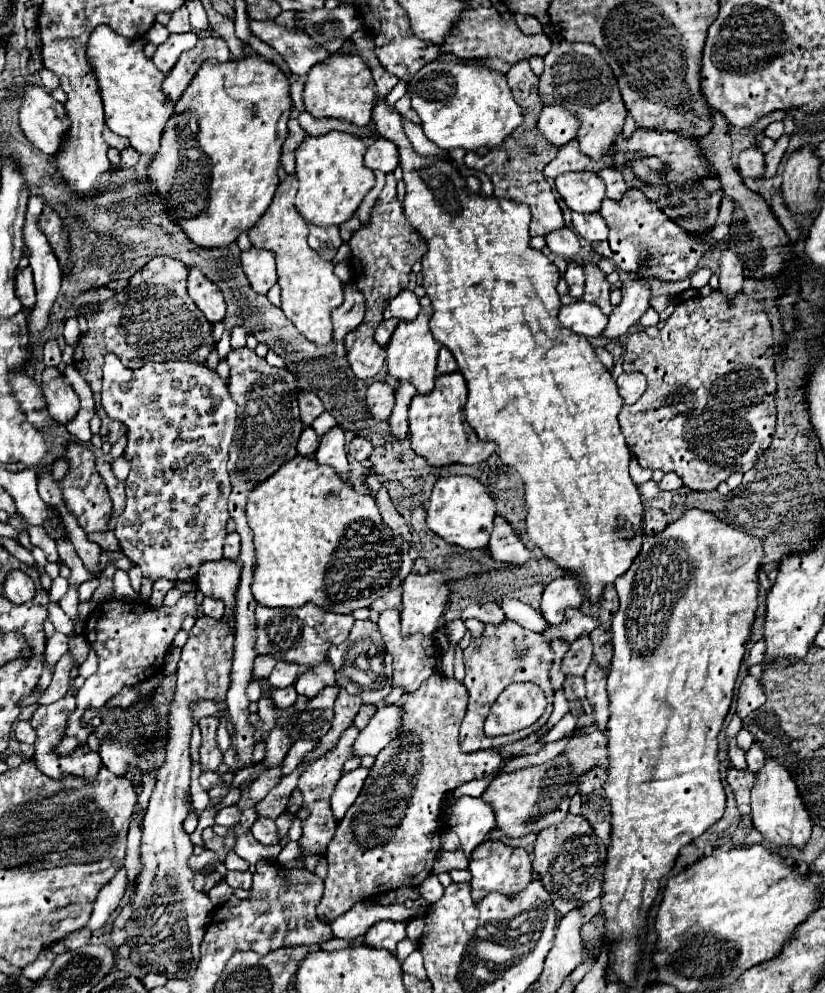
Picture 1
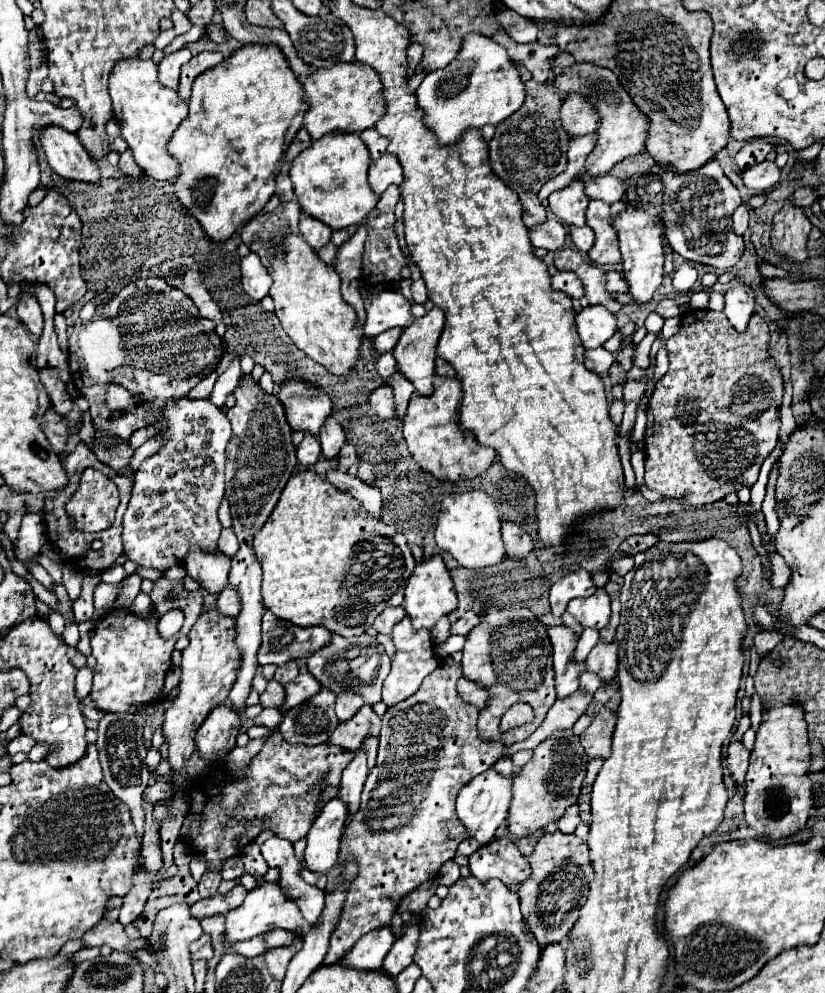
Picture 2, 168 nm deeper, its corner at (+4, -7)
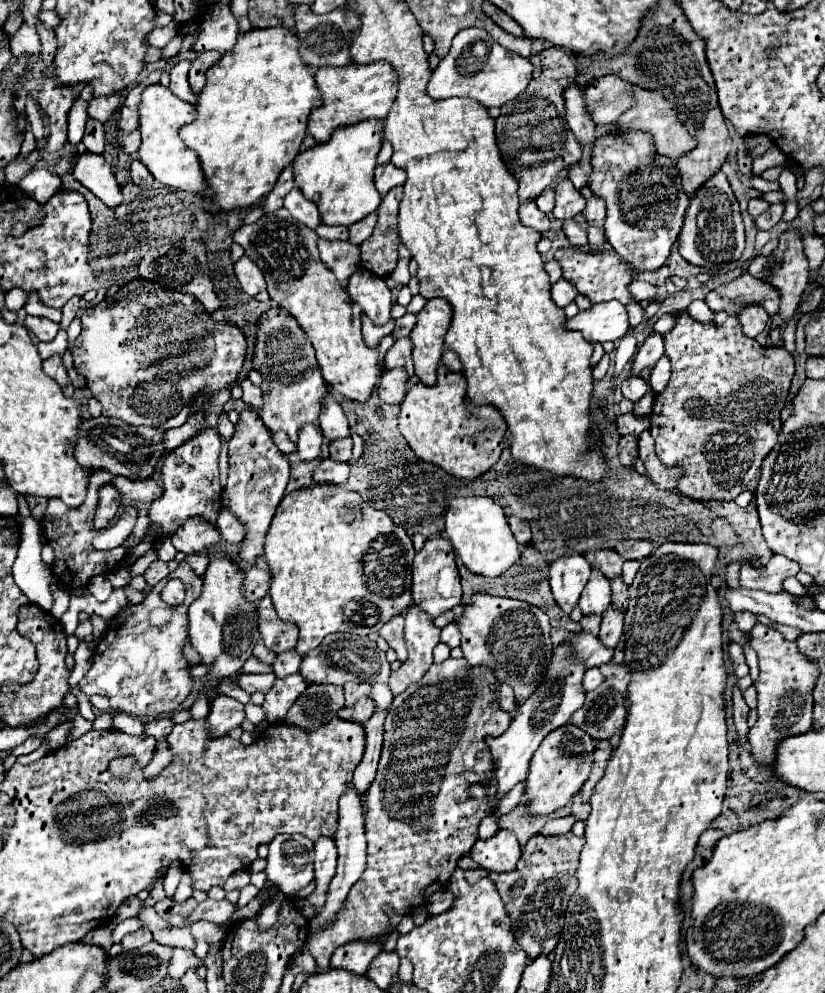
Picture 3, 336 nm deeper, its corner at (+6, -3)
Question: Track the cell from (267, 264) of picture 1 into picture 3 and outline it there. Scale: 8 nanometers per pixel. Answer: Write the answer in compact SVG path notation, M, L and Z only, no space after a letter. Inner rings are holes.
M241 256L235 262L235 274L241 282L241 288L249 294L249 296L257 296L261 290L267 288L263 272L257 268L257 264L253 264L249 260L249 256Z

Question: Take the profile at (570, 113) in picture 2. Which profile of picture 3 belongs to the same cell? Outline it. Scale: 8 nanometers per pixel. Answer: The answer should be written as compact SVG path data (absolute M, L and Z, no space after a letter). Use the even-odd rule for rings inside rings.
M603 76L583 88L583 100L593 122L607 126L631 106L631 84L617 76Z

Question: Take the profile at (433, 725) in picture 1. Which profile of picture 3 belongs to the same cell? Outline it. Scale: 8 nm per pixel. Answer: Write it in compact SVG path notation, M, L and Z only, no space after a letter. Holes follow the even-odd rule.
M447 658L439 664L433 662L421 682L393 698L385 718L385 738L377 776L365 794L365 832L369 844L367 870L353 884L337 922L319 936L311 936L307 942L319 970L329 968L329 958L337 946L353 938L385 934L389 928L389 914L383 910L385 906L393 906L397 914L407 914L415 906L425 904L433 892L447 884L457 868L457 860L475 844L477 826L487 814L481 802L473 802L469 794L465 794L465 786L477 782L477 778L485 778L485 774L493 770L487 738L501 736L511 722L511 714L495 704L493 684L497 684L497 678L493 678L489 668L473 668L465 658ZM403 812L413 812L413 818L409 822L403 820Z

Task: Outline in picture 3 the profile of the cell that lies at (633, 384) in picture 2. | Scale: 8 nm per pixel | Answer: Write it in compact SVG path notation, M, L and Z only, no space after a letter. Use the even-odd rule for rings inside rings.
M653 334L649 336L643 346L639 346L637 354L633 356L633 364L631 364L631 374L633 376L641 376L641 372L645 370L653 370L655 362L663 356L665 348L663 348L663 336L661 334Z

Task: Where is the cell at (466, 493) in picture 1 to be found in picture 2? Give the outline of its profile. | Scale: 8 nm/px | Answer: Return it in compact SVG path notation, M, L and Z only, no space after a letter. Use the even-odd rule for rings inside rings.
M461 492L461 494L449 494L443 504L441 504L441 514L435 524L435 540L441 550L449 552L463 568L485 568L485 566L495 566L503 562L505 558L505 546L501 538L501 518L497 512L495 500L485 494L485 492Z

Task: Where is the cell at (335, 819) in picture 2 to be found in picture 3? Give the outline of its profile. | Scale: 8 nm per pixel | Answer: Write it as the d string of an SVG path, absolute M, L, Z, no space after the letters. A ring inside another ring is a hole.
M319 836L315 842L315 880L317 880L317 888L315 892L309 896L311 904L315 906L315 912L317 912L317 906L321 906L321 902L325 902L325 886L329 886L329 878L333 878L335 874L335 866L337 866L337 848L333 846L333 838L327 838L327 836Z

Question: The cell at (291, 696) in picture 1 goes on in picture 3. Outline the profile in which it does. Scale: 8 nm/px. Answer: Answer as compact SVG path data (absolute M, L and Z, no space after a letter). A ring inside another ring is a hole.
M269 672L269 674L239 674L239 686L249 692L249 694L255 694L255 692L263 692L267 694L271 690L271 686L275 684L275 674Z

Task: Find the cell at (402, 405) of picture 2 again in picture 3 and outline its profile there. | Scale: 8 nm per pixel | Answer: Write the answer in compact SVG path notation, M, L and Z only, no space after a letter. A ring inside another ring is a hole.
M409 338L397 340L385 354L385 368L405 368L409 374L409 382L413 382L413 362L411 362L411 342Z

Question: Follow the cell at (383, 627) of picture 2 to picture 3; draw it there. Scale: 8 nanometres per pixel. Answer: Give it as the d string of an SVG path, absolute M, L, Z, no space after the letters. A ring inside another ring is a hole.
M403 614L393 616L389 622L385 622L379 630L379 636L383 636L387 640L387 644L397 652L397 658L403 662L407 658L407 650L405 650L405 642L403 642Z

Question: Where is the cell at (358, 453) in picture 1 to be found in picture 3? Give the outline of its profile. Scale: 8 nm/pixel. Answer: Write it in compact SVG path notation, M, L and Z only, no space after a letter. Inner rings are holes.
M337 438L329 442L329 454L337 462L349 462L351 458L351 438Z

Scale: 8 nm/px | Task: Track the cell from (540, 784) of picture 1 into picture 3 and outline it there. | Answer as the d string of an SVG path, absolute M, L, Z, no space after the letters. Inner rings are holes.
M565 724L559 730L553 730L545 736L545 742L535 750L531 764L529 764L529 774L527 774L527 784L525 784L525 796L527 796L527 816L547 816L559 808L563 808L583 786L583 782L589 778L591 764L593 764L593 748L595 742L579 730L573 724Z

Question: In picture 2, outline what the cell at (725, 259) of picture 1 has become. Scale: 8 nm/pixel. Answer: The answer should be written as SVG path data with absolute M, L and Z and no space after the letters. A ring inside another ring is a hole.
M737 284L733 290L725 292L725 316L735 330L747 330L749 318L755 314L755 292L745 284Z

